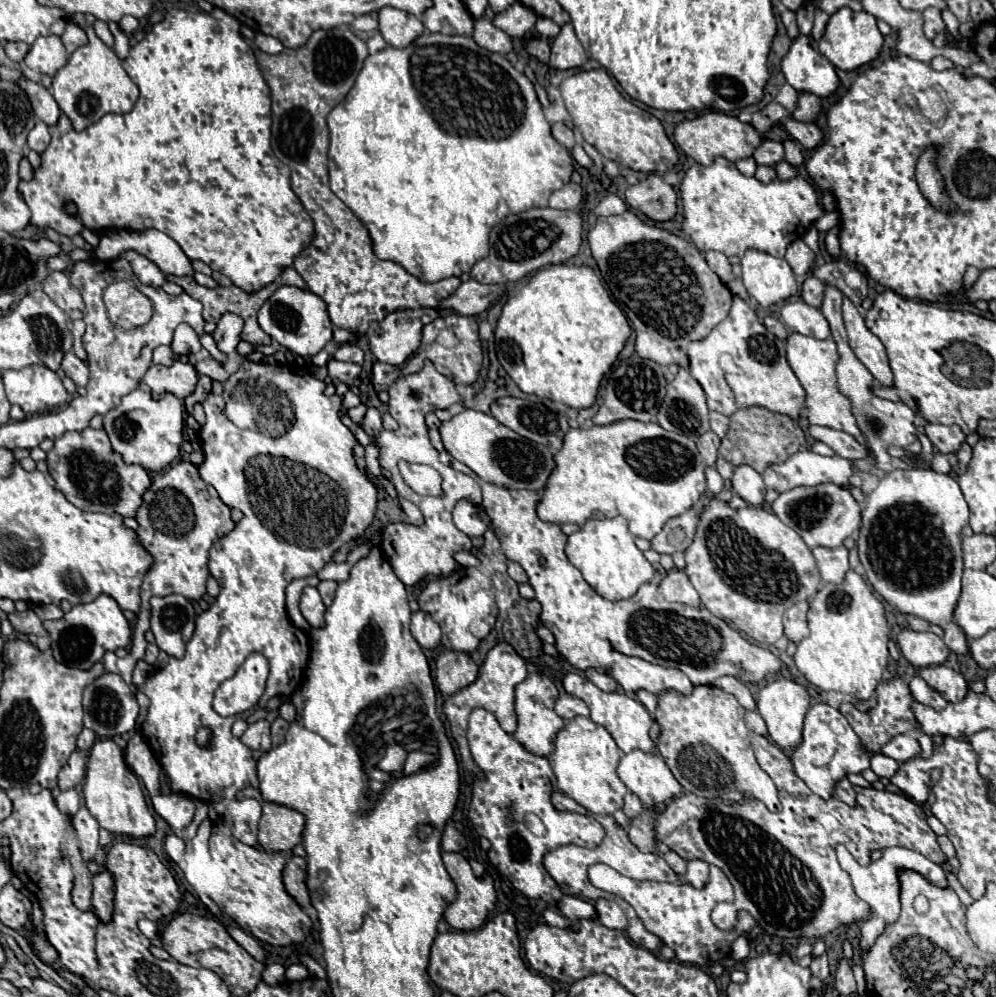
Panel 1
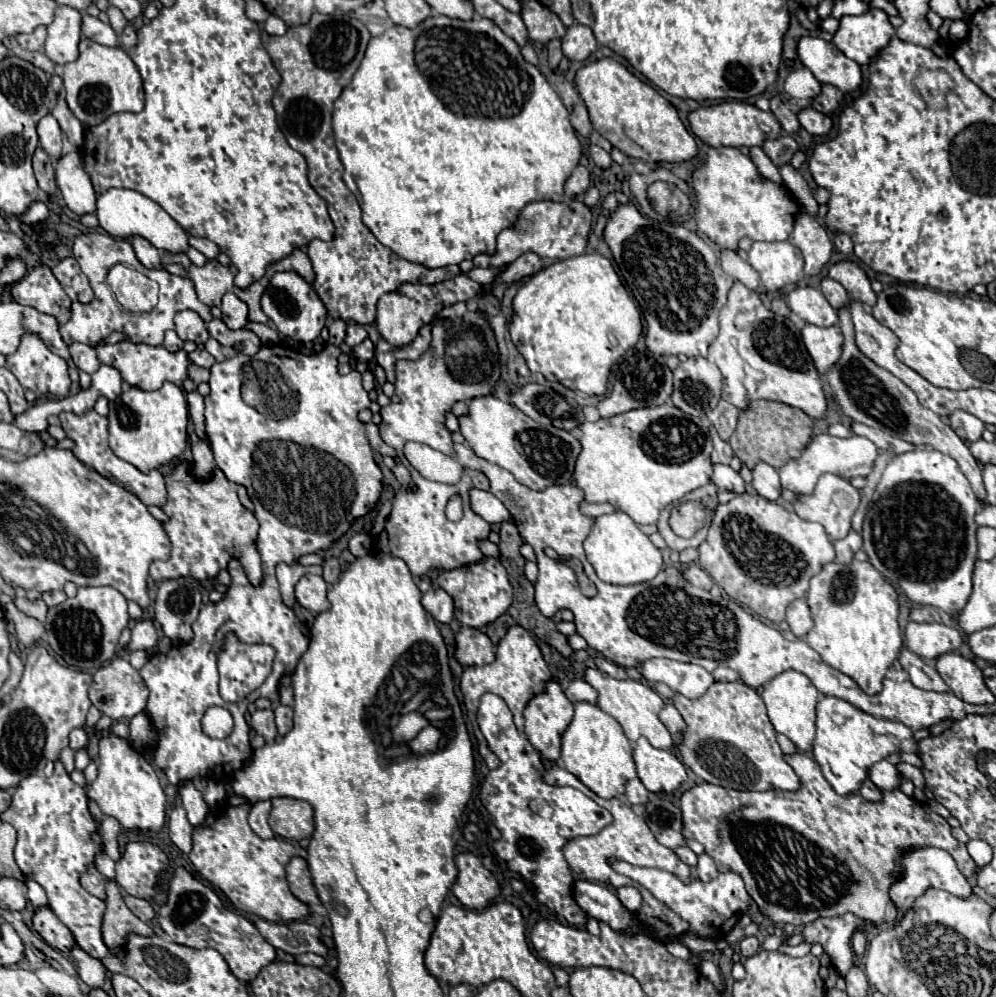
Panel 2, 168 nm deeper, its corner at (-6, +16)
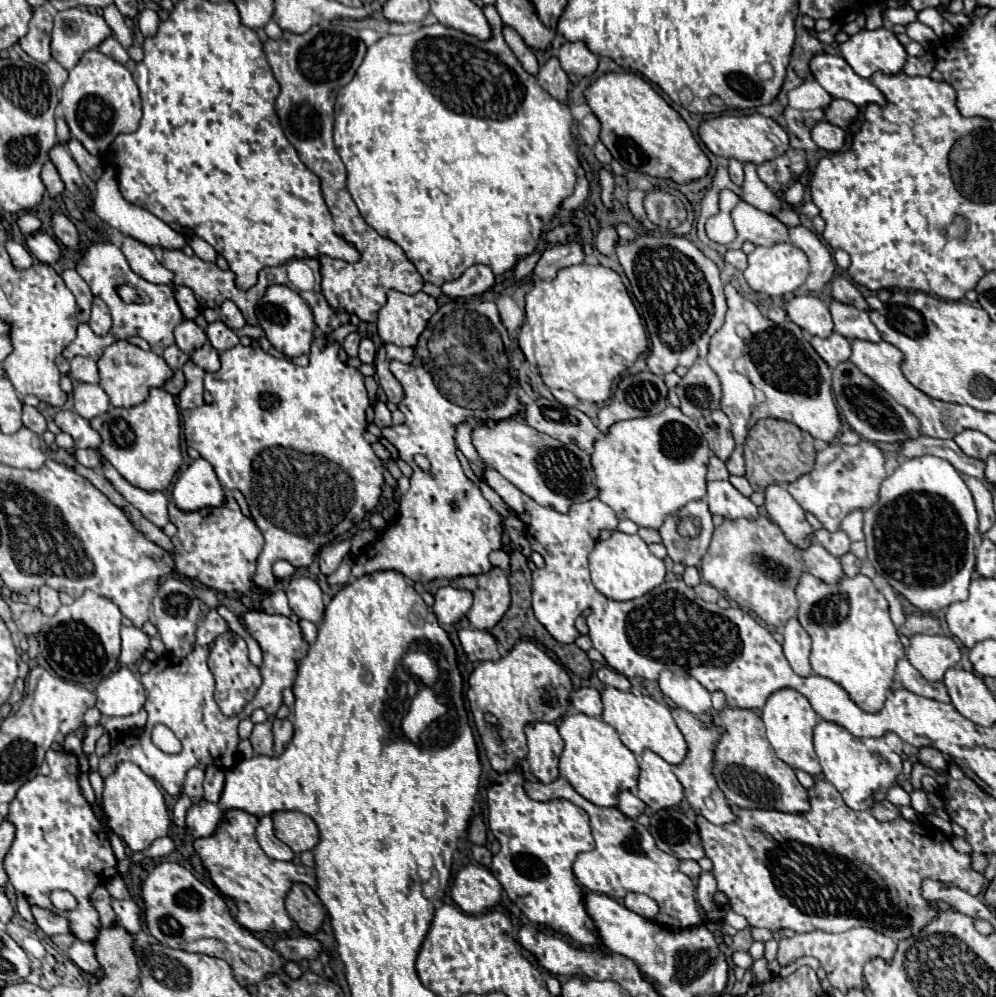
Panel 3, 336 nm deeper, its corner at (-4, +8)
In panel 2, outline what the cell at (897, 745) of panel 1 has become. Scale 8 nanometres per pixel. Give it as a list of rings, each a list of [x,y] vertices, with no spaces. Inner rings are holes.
[[[823,696],[817,704],[817,738],[813,746],[813,756],[819,762],[823,776],[841,796],[859,792],[869,768],[875,762],[897,752],[901,748],[901,740],[905,738],[913,738],[913,730],[905,724],[885,718],[873,718],[845,700]]]

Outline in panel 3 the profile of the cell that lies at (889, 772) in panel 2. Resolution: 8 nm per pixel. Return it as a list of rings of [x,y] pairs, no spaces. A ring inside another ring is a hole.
[[[895,784],[889,792],[887,792],[887,800],[895,806],[909,806],[909,794],[903,790],[901,784]]]

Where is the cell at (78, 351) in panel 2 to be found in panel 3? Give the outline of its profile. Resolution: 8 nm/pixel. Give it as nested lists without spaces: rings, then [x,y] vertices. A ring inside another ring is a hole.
[[[75,356],[71,360],[71,378],[79,380],[79,382],[97,384],[99,382],[99,372],[97,372],[95,360],[85,358],[85,356]]]

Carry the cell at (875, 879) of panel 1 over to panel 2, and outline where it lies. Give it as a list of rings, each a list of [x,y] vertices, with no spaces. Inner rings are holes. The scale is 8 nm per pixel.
[[[917,848],[911,852],[905,852],[901,856],[901,860],[897,862],[897,872],[899,872],[899,880],[891,886],[889,896],[895,900],[897,910],[904,915],[912,906],[914,901],[927,890],[927,888],[937,888],[937,890],[945,890],[953,896],[959,898],[969,898],[973,894],[971,884],[967,882],[967,878],[959,872],[955,860],[951,858],[951,854],[939,850],[939,848]]]

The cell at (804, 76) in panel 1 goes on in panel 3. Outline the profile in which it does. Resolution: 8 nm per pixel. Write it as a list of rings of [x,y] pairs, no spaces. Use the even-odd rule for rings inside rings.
[[[839,54],[813,56],[809,70],[833,98],[849,100],[855,106],[865,106],[869,102],[885,104],[883,94],[871,84],[871,80],[857,76]]]

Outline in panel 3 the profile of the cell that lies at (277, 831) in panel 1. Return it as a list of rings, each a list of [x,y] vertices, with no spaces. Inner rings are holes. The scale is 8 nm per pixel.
[[[273,812],[275,836],[287,844],[295,854],[313,850],[319,842],[319,830],[311,816],[303,812]]]

